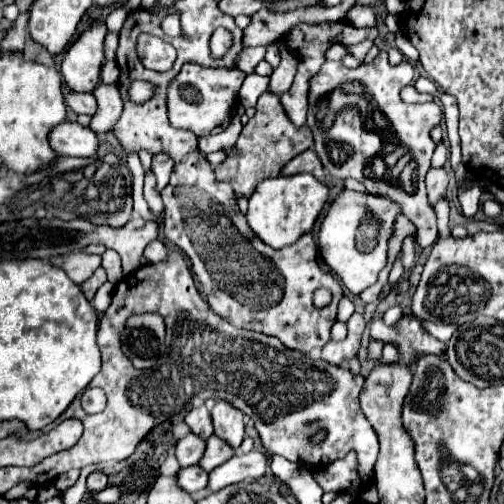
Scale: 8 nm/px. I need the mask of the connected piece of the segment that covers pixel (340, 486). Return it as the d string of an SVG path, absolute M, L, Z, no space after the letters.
M349 453L345 459L339 459L323 469L315 469L313 477L323 491L345 493L347 489L361 489L363 481L359 481L355 465L357 465L357 455Z

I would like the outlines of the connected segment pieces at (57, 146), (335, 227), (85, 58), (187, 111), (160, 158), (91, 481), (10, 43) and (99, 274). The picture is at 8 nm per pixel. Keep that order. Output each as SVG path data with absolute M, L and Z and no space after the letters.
M63 121L49 133L51 149L61 157L91 157L97 155L97 135L79 123Z
M349 189L337 195L331 203L319 231L319 249L323 261L331 267L349 293L359 295L371 287L377 281L379 271L387 265L387 241L391 237L397 213L401 213L401 209L391 205L391 201Z
M95 23L63 55L61 75L69 91L93 93L93 89L99 85L101 65L105 63L103 55L105 35L107 27L103 23Z
M185 63L181 71L171 79L167 87L167 109L169 123L177 129L195 133L197 137L217 133L229 125L231 111L237 103L237 93L245 73L239 69L221 69L221 67L203 67L197 63Z
M157 153L153 155L153 165L151 165L151 171L155 173L157 177L157 191L161 191L167 183L169 183L169 177L173 173L173 159L165 153Z
M95 471L95 473L91 473L89 477L87 477L87 491L89 493L97 493L97 491L103 491L105 487L107 487L107 475L105 473L99 473L99 471Z
M29 9L25 15L19 15L17 21L11 25L7 37L1 41L3 49L13 49L13 51L23 51L25 39L27 39L27 21L29 21Z
M99 267L87 281L83 281L83 285L81 285L81 291L83 291L83 295L89 299L89 301L93 301L93 297L95 297L95 293L97 293L97 289L103 285L107 281L107 275L105 275L105 269L103 267Z

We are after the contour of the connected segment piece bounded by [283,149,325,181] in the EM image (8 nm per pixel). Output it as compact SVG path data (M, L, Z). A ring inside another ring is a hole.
M313 149L303 151L299 157L291 159L283 167L283 175L297 175L297 173L311 173L319 181L325 181L325 177L323 177L323 165L321 165L321 161L319 161L319 157L315 155Z

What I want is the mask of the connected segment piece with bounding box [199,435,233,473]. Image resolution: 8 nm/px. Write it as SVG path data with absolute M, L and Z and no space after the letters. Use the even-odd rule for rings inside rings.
M211 435L205 441L205 453L203 453L201 461L199 461L199 467L205 469L207 473L211 473L217 465L225 463L231 457L233 457L233 449L225 441L219 441L219 437Z

